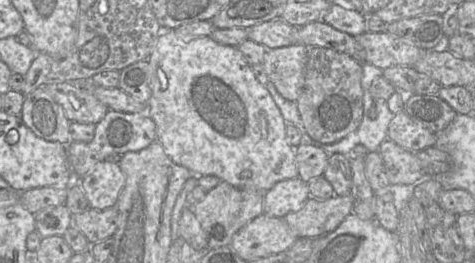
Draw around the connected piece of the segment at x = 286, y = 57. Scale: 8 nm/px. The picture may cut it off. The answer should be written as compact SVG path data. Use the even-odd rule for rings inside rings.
M296 43L289 46L268 48L263 68L279 92L287 100L296 101L305 82L305 66L309 47Z

